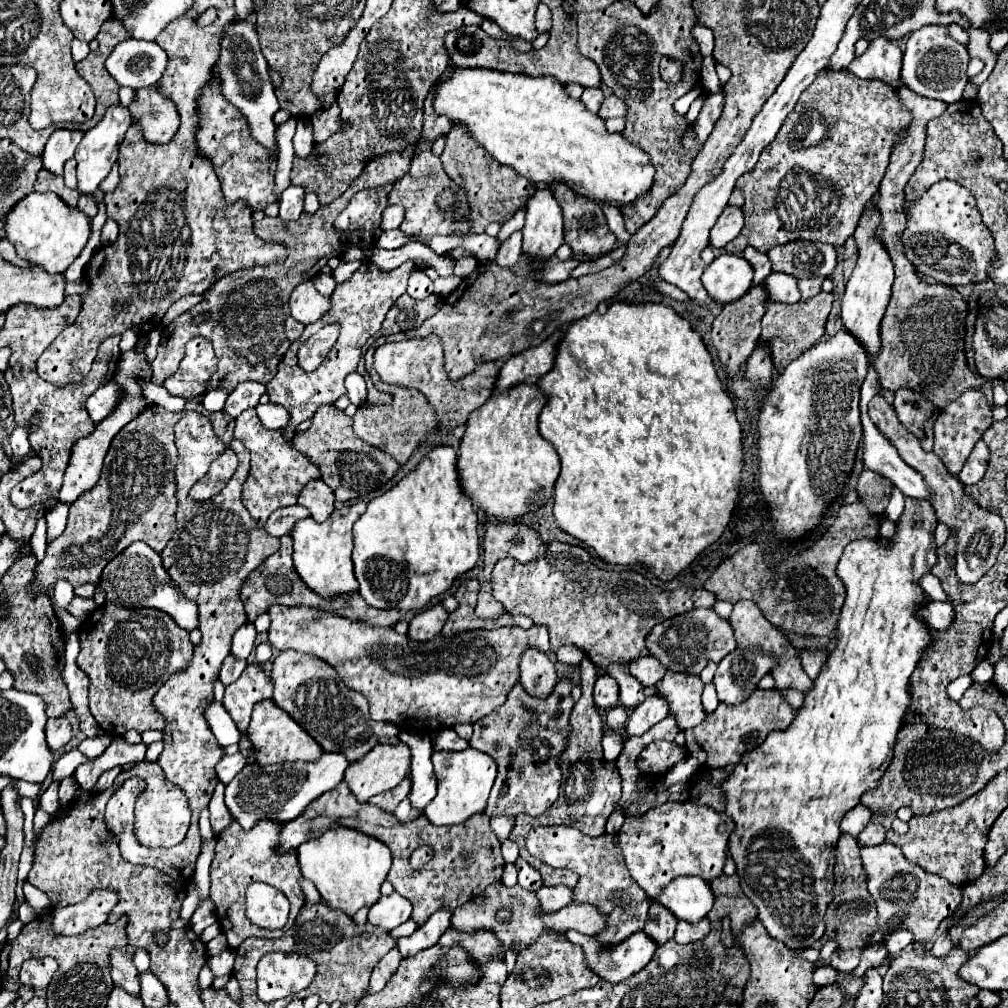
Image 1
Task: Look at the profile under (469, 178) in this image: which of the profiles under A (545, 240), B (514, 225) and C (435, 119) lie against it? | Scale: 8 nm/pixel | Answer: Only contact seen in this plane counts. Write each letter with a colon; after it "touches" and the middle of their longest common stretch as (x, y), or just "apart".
A: touches (530, 197)
B: touches (512, 215)
C: touches (449, 130)

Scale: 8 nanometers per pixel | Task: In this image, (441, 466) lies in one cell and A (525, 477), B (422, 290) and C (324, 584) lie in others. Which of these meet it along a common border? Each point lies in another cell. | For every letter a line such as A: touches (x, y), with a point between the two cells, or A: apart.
A: touches (461, 483)
B: apart
C: touches (352, 548)

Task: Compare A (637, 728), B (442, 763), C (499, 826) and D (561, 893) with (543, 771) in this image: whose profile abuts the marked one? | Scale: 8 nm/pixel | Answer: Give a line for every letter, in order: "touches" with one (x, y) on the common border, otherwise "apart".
A: apart
B: touches (496, 771)
C: touches (503, 815)
D: apart

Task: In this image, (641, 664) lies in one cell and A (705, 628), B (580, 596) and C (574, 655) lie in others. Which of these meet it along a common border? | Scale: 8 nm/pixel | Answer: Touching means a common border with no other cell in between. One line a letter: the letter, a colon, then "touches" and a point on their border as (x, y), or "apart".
A: touches (659, 661)
B: touches (637, 657)
C: apart

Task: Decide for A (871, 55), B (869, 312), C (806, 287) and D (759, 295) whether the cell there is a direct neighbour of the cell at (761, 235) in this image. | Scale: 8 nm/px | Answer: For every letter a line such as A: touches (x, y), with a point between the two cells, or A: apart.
A: touches (871, 79)
B: touches (860, 217)
C: apart
D: apart

